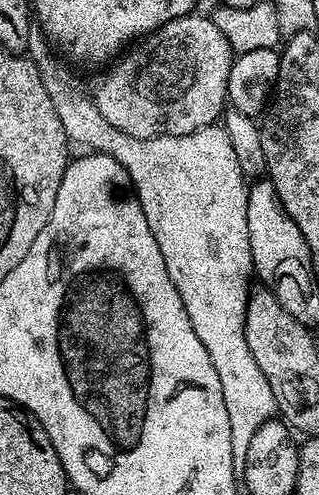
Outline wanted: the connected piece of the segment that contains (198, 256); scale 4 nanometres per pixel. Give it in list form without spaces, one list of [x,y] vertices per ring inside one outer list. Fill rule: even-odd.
[[[34,26],[30,30],[30,42],[28,43],[27,55],[36,61],[38,70],[42,74],[42,86],[46,86],[46,94],[50,94],[50,103],[54,105],[54,110],[58,113],[58,118],[62,122],[62,130],[68,135],[69,141],[85,144],[85,149],[96,154],[103,154],[114,158],[126,170],[126,174],[132,183],[132,190],[135,192],[138,202],[142,206],[142,214],[146,214],[146,222],[150,225],[150,234],[154,234],[154,242],[158,242],[158,250],[162,250],[162,262],[166,262],[166,274],[170,274],[170,282],[178,290],[182,298],[182,306],[186,306],[186,314],[190,314],[190,322],[194,326],[194,334],[206,346],[206,354],[210,354],[210,362],[214,362],[214,370],[218,374],[218,382],[222,382],[222,398],[226,401],[226,414],[230,414],[230,442],[232,443],[232,457],[237,462],[243,462],[246,458],[246,450],[250,450],[250,438],[258,434],[258,430],[263,424],[273,419],[277,415],[278,409],[274,390],[270,390],[270,382],[266,382],[266,374],[258,370],[258,362],[254,362],[254,354],[250,354],[250,346],[246,346],[246,334],[244,333],[244,323],[246,322],[246,306],[250,295],[248,279],[253,279],[254,269],[252,267],[252,255],[250,254],[250,230],[246,226],[246,204],[248,203],[249,185],[246,177],[238,166],[238,158],[234,158],[234,146],[230,146],[230,138],[222,126],[209,126],[202,130],[194,130],[194,134],[182,134],[181,136],[155,136],[154,138],[130,138],[130,134],[122,134],[118,126],[110,126],[106,118],[98,110],[98,106],[87,95],[84,96],[60,73],[61,61],[55,55],[48,56],[50,45],[47,36],[39,27]]]

